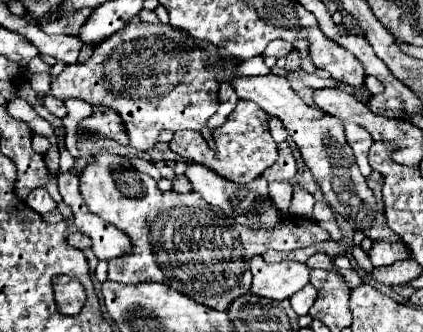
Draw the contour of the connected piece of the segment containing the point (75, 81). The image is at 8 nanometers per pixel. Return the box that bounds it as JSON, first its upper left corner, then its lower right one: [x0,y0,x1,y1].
[52,24,218,152]

